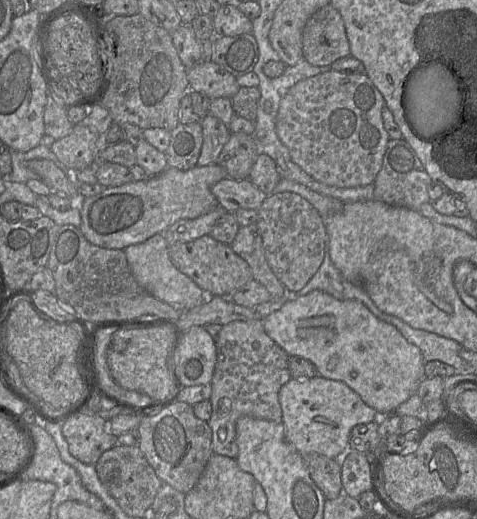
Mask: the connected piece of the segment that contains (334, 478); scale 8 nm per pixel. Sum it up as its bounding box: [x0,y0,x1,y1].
[301,453,343,500]

